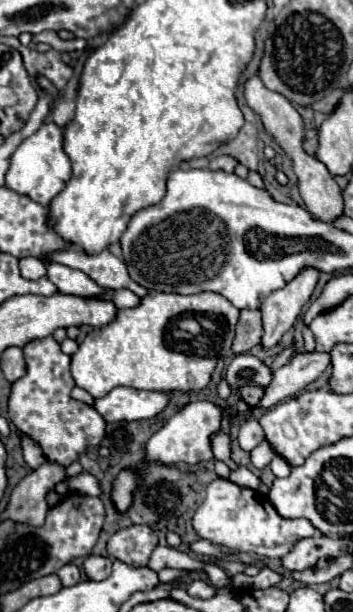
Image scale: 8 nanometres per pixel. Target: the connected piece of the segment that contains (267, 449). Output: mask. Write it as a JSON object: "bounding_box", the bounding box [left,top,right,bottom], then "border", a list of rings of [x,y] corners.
{"bounding_box":[251,441,275,469],"border":[[[267,441],[259,443],[259,445],[251,451],[251,463],[253,463],[255,467],[259,467],[259,469],[263,469],[265,465],[269,465],[273,457],[275,457],[275,451],[273,451],[273,447],[271,447]]]}

